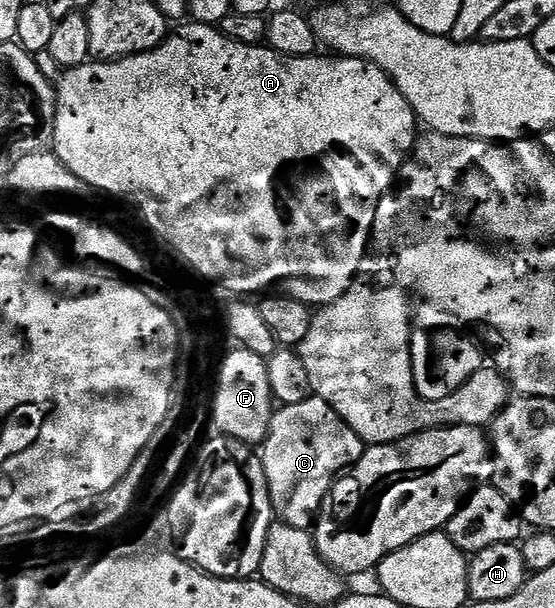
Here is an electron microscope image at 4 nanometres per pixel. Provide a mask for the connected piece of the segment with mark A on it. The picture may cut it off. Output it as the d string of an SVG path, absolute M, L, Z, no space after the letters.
M194 21L188 22L179 31L179 35L172 34L163 40L160 47L153 48L152 51L138 51L136 55L126 55L123 59L112 59L110 61L88 61L82 63L80 67L68 67L62 72L63 80L57 83L57 102L55 104L55 137L53 140L53 150L55 156L59 158L67 168L77 176L88 180L89 184L96 190L103 190L106 193L113 193L117 189L125 189L131 197L141 195L147 199L143 203L143 215L150 223L151 227L167 238L178 239L184 252L194 259L200 269L205 269L207 275L220 275L223 283L227 283L232 292L238 293L243 297L251 297L258 287L284 287L286 294L292 299L306 303L315 309L322 309L328 303L337 301L349 289L349 285L359 276L359 266L361 261L367 255L367 249L371 245L371 230L373 221L377 217L377 205L383 200L384 195L388 194L396 186L397 176L404 163L407 162L412 151L415 150L417 134L417 120L415 111L405 101L401 89L397 89L394 81L388 77L383 70L375 63L369 63L365 59L349 59L346 57L331 57L335 59L326 59L322 53L314 55L281 55L277 51L272 51L270 46L256 45L254 43L242 43L236 39L231 39L223 34L218 26L210 27L204 23Z

